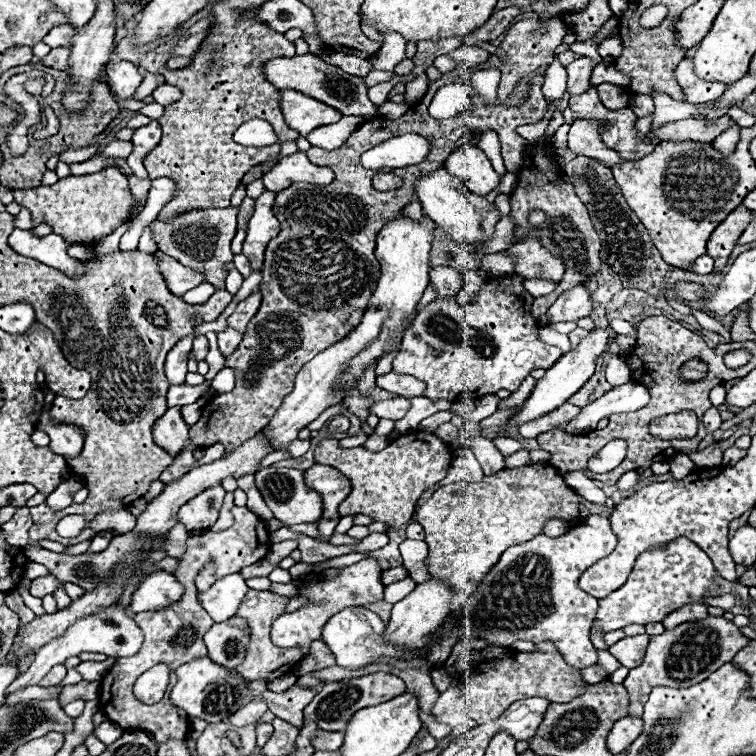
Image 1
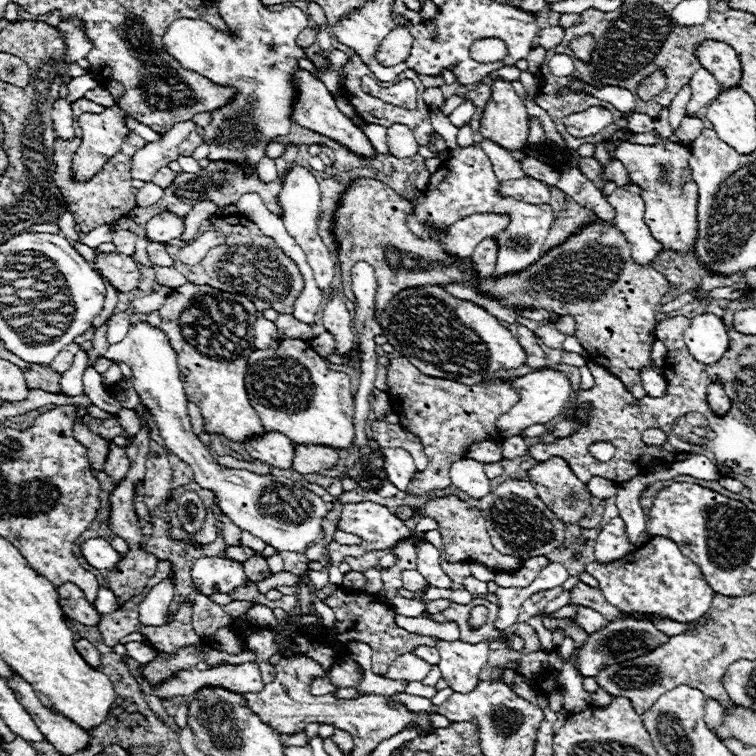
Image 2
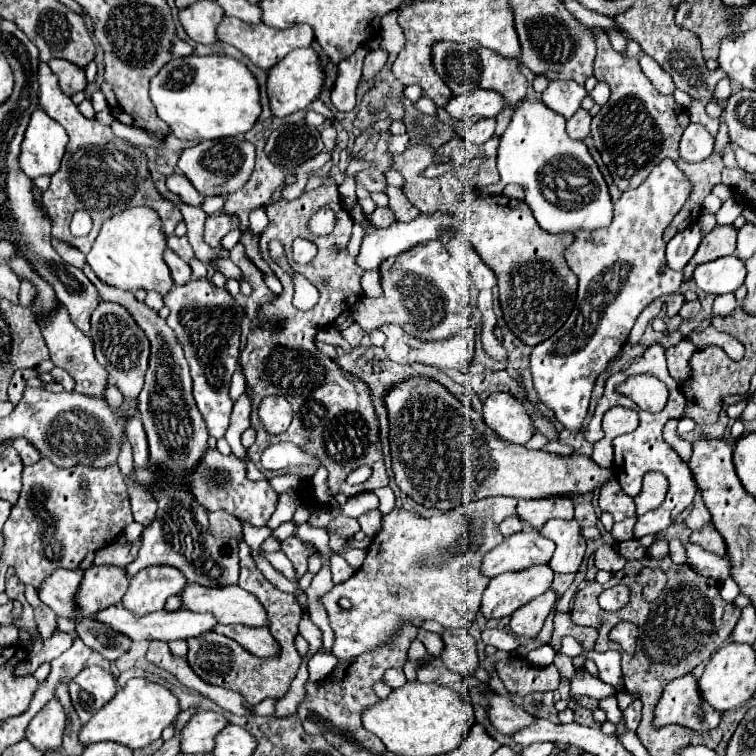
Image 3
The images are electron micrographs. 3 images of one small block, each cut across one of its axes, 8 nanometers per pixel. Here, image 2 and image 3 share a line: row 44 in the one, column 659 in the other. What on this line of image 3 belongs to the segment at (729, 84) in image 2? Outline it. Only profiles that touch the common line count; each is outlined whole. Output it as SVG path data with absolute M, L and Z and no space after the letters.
M686 674L682 678L672 680L664 692L660 702L654 708L654 726L670 726L678 724L690 730L712 730L720 722L720 712L710 708L698 690L696 678Z

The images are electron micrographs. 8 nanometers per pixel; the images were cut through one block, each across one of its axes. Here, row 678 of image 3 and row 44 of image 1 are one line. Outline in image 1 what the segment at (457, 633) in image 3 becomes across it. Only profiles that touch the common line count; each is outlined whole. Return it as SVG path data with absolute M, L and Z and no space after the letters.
M466 44L456 48L454 52L450 52L450 56L452 56L456 62L466 63L467 66L472 68L490 60L490 52L486 52L486 50L480 48L480 46L468 46Z

